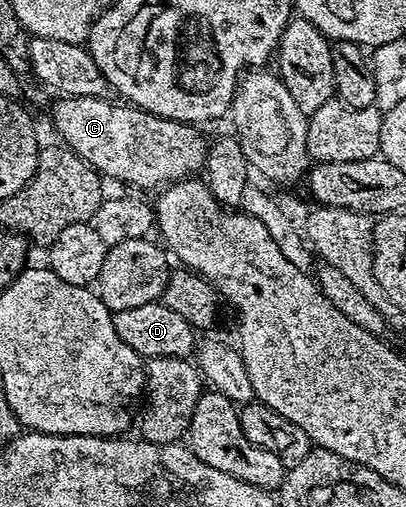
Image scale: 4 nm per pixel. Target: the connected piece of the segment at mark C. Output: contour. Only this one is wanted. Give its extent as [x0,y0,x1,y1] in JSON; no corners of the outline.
[50,96,208,191]

